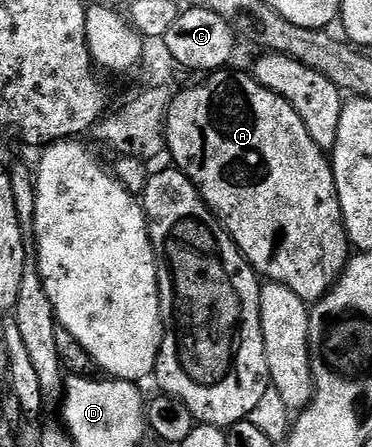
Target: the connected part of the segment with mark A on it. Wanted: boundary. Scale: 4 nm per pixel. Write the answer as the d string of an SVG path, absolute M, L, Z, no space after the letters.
M223 68L207 73L203 82L198 82L195 86L190 86L187 90L182 90L173 95L170 106L167 108L165 121L165 149L175 167L183 170L192 180L192 184L202 193L202 198L206 201L206 206L214 213L215 218L221 222L224 229L230 233L232 240L238 245L238 251L246 257L250 267L255 270L263 279L271 282L284 284L284 288L290 288L296 292L296 296L307 300L317 300L330 291L331 286L338 281L339 274L342 273L348 261L348 255L352 247L346 237L346 226L342 222L342 209L340 200L336 192L336 180L334 179L334 167L327 151L321 150L308 136L308 128L304 120L276 92L264 88L254 79L253 73L233 74L230 68Z

